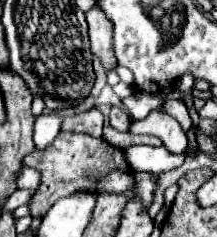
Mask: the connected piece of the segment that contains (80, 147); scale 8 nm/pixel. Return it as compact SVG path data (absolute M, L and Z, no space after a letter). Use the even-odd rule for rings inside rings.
M59 132L55 142L45 150L33 150L27 160L23 160L25 166L35 168L43 174L41 186L35 190L35 194L29 200L31 216L43 218L49 208L65 196L77 194L77 192L91 192L91 194L125 194L135 192L137 182L133 170L129 168L125 154L121 148L111 146L103 138L93 138L87 134L71 134L71 132Z

